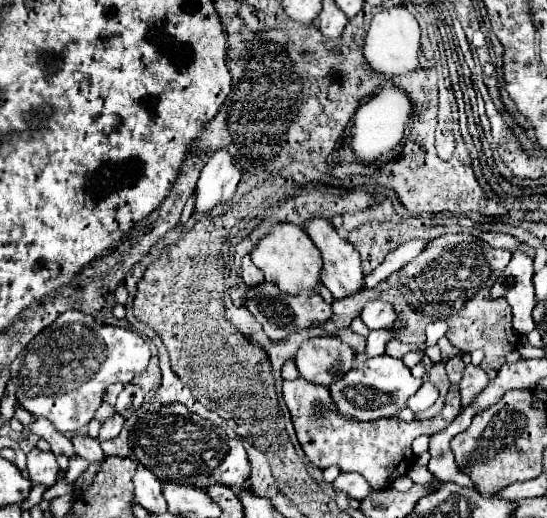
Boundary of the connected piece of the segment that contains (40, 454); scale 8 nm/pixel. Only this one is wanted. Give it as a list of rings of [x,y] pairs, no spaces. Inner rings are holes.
[[[34,447],[28,455],[28,477],[34,485],[42,483],[44,487],[50,487],[58,481],[58,461],[52,451],[40,451]]]

